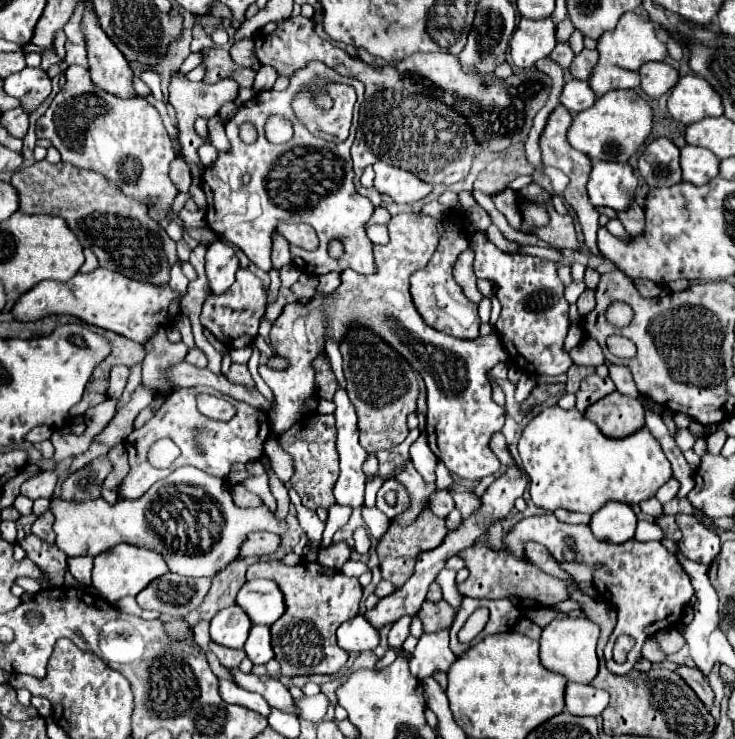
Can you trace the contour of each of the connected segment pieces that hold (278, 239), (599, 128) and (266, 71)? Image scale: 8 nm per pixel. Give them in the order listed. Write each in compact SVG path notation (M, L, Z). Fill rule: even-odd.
M277 231L273 233L273 267L281 269L283 265L287 265L291 261L291 253L289 253L289 241L285 237L281 237Z
M609 91L591 109L581 111L573 125L569 127L567 139L571 147L583 151L591 157L591 161L615 161L615 163L627 163L639 147L645 143L653 129L653 109L651 105L637 95L635 91Z
M263 65L261 71L259 71L257 77L255 77L255 85L253 85L253 89L255 89L257 93L259 93L259 91L267 91L267 89L273 87L275 79L277 79L277 71L275 71L273 67L269 67L269 65Z

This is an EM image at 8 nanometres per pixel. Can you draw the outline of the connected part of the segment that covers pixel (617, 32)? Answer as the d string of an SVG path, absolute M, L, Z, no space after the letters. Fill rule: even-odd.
M625 13L621 15L619 23L615 29L611 29L609 33L603 33L599 39L599 45L596 47L599 52L597 65L617 65L621 69L629 69L638 73L639 67L647 61L665 61L667 57L667 47L663 41L657 39L655 35L655 27L653 23L637 13Z

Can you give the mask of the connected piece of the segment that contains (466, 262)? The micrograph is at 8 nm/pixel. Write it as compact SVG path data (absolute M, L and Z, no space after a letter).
M467 249L465 253L461 253L461 257L457 259L457 265L455 265L455 281L463 287L463 293L473 299L475 303L479 303L483 299L483 295L479 293L477 289L477 279L475 279L475 273L473 273L473 257L475 257L475 251L473 249Z

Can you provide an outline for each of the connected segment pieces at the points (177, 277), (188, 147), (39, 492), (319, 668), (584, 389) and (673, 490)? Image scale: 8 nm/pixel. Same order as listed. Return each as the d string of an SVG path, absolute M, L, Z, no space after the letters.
M177 259L177 263L173 265L173 269L171 269L171 281L169 281L169 285L173 285L173 289L177 289L177 293L181 293L181 297L185 295L185 291L187 291L187 277L181 273L181 259Z
M175 71L173 73L173 81L169 83L169 103L173 103L173 107L175 107L175 111L177 111L177 121L179 121L179 143L181 143L181 157L183 157L183 161L189 165L189 169L191 169L191 177L193 177L193 189L191 189L191 193L193 193L193 197L195 197L195 201L199 201L201 205L203 205L203 199L201 199L201 179L203 179L203 171L205 171L205 167L201 165L201 161L199 161L199 155L197 155L197 149L205 143L197 133L195 133L195 127L193 127L193 123L195 123L195 119L197 117L213 117L217 111L219 111L219 107L223 105L223 103L229 103L229 101L233 101L237 97L237 83L233 79L223 79L215 85L207 85L207 83L191 83L183 73L179 73L179 71Z
M39 471L39 475L27 479L21 485L21 493L29 499L51 499L55 493L55 485L57 485L57 473L55 471Z
M259 561L249 567L247 579L273 579L285 593L287 611L271 625L275 659L281 663L281 673L287 677L325 673L335 675L347 663L347 653L337 645L337 627L353 619L359 611L363 587L355 577L347 577L337 569L325 569L323 565L297 563L285 565L283 561Z
M597 373L585 377L581 381L581 387L577 391L577 409L583 413L589 405L593 405L595 401L599 401L601 397L609 395L615 391L615 385L611 381L611 377L599 377Z
M669 479L659 491L657 491L657 499L661 501L661 503L667 503L667 501L671 501L675 495L677 495L677 491L679 491L679 483L675 481L675 479Z

